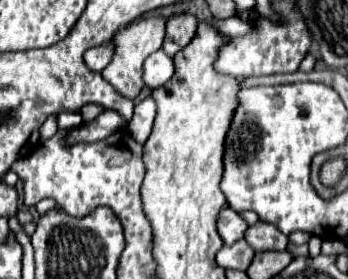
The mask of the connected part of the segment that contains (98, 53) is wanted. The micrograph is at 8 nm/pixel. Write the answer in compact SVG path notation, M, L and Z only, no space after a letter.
M114 41L102 45L102 47L94 47L86 53L86 65L92 69L92 71L102 71L110 61L112 61L112 55L114 55Z

